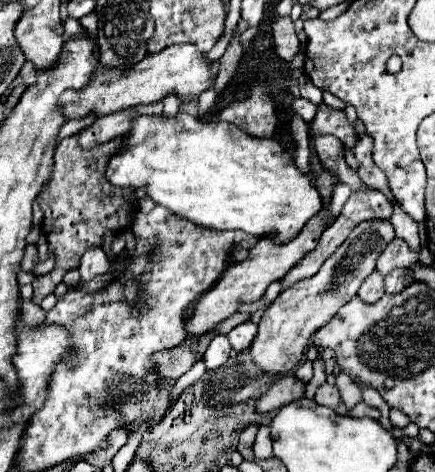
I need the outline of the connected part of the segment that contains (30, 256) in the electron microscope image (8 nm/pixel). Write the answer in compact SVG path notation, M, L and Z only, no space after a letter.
M26 245L24 249L24 257L22 257L22 269L24 271L30 271L34 265L38 263L38 251L36 251L36 245Z

